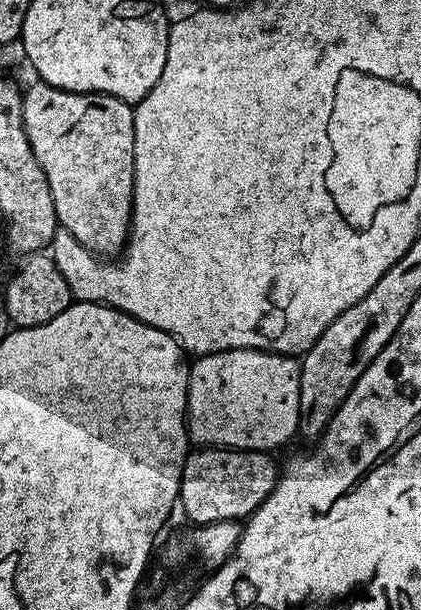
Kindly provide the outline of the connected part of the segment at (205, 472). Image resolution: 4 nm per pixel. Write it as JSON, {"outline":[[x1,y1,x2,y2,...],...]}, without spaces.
{"outline":[[201,448,198,454,190,453,181,473,179,510,193,521,194,527,210,526,216,522,235,522,253,514,267,500,279,477,279,462,272,453,264,450,230,450,228,448]]}

